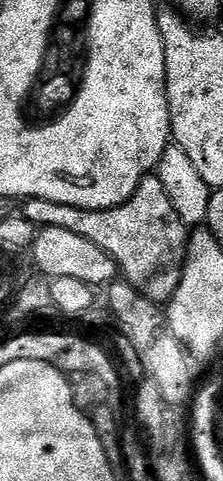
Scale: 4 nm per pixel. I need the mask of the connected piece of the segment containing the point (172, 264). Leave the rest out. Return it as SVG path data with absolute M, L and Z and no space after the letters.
M159 175L144 177L131 199L113 209L83 209L33 197L27 198L23 205L22 216L32 225L40 229L62 227L62 231L74 231L74 235L82 235L82 239L90 239L90 243L102 247L116 260L128 284L135 285L152 301L167 303L178 291L190 229L178 219L178 211L174 211L174 203L170 203Z

